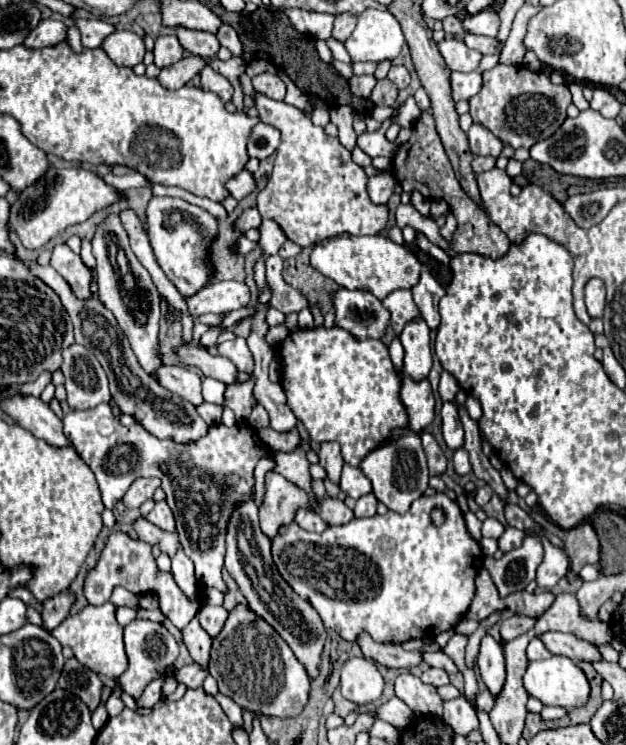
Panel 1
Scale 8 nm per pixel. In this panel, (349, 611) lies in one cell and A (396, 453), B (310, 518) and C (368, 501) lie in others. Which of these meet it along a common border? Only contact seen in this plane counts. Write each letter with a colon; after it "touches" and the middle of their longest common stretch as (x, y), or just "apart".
A: touches (409, 507)
B: touches (309, 530)
C: touches (366, 516)

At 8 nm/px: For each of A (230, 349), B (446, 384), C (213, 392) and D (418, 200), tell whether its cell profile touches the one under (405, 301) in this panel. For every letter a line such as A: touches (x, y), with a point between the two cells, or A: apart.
A: apart
B: apart
C: apart
D: apart

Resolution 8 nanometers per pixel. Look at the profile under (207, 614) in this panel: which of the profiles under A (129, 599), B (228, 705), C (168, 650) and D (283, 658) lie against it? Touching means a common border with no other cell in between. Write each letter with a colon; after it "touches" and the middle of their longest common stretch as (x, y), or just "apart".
A: apart
B: apart
C: apart
D: touches (223, 625)

